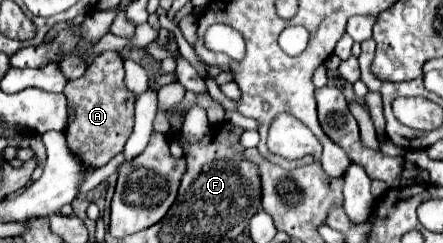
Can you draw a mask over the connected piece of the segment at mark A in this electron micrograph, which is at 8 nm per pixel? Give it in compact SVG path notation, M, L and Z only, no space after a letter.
M118 54L96 56L82 78L66 84L64 94L68 98L68 106L74 110L74 118L66 126L70 150L80 156L82 162L88 162L88 166L106 166L118 152L124 150L124 144L130 138L134 126L136 96L128 92L124 84L122 58Z

